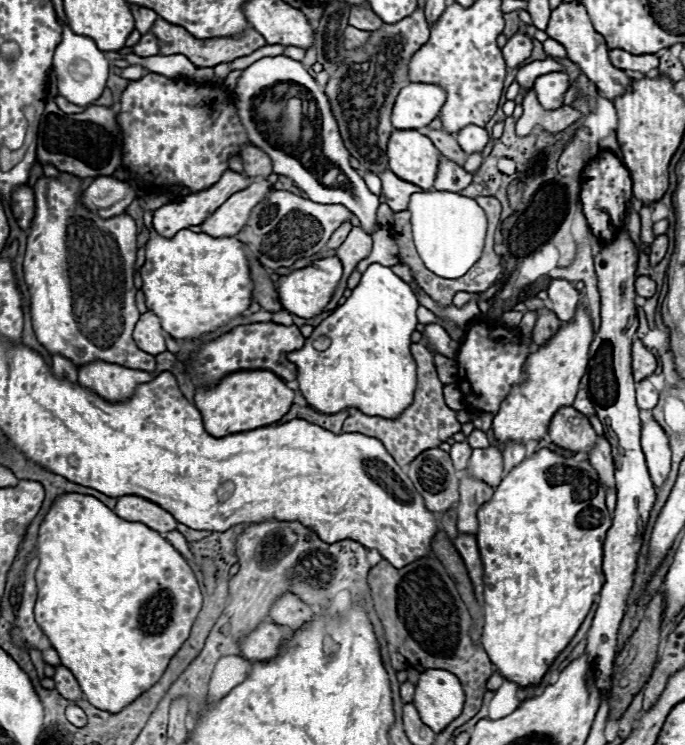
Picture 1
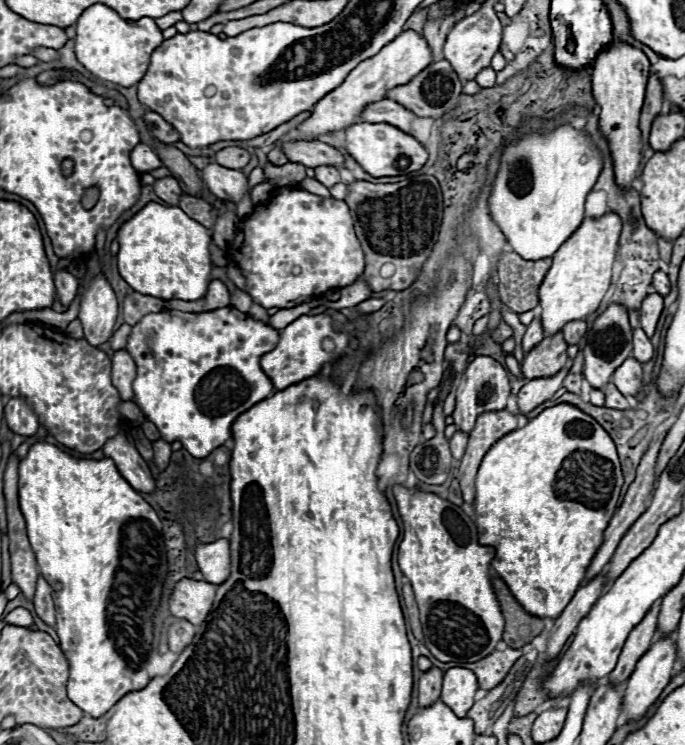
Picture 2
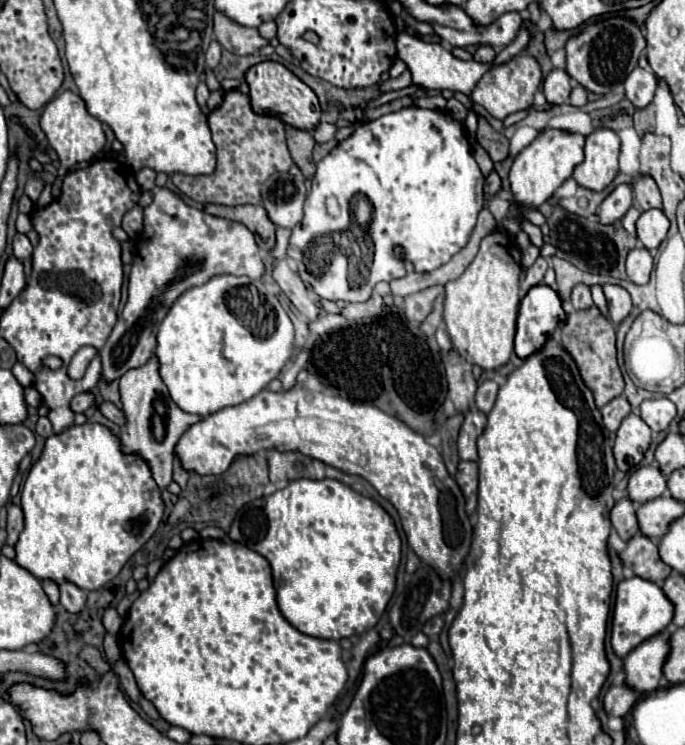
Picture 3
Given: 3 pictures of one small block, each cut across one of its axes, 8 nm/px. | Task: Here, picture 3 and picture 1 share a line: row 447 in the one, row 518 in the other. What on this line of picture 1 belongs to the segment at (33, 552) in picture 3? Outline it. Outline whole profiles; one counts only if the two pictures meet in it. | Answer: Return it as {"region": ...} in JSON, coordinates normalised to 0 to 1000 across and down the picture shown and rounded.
{"region":[[[93,663],[79,674],[79,679],[73,682],[73,687],[67,690],[67,695],[58,703],[55,749],[58,749],[58,760],[53,765],[55,805],[53,805],[53,816],[50,816],[55,840],[70,854],[76,870],[88,878],[91,894],[96,894],[96,897],[102,897],[102,902],[108,902],[108,907],[117,915],[117,923],[123,929],[123,937],[143,953],[175,956],[178,950],[184,950],[184,945],[193,945],[201,934],[207,934],[207,929],[213,929],[213,923],[219,923],[219,918],[231,915],[231,907],[236,907],[236,902],[242,899],[242,891],[251,886],[254,875],[260,875],[260,870],[269,864],[272,854],[277,851],[277,843],[295,816],[295,797],[292,797],[292,789],[289,789],[289,781],[286,781],[286,773],[283,773],[277,757],[231,714],[219,711],[216,706],[210,706],[204,701],[187,701],[187,698],[172,695],[155,677],[149,677],[146,671],[140,671],[134,666],[123,666],[123,663]]]}

